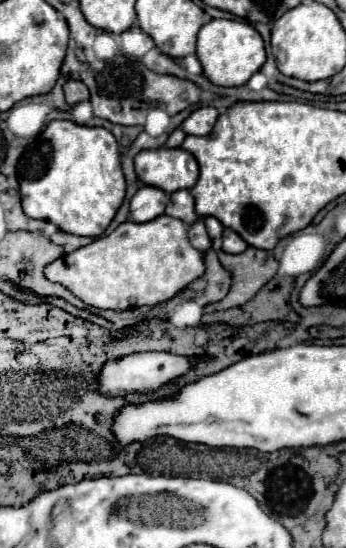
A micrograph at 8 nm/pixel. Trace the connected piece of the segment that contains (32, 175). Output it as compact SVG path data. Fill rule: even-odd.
M52 121L24 151L18 161L18 181L22 209L28 217L46 219L72 235L98 237L112 223L126 193L124 173L120 167L120 151L114 135L104 127L86 127L74 121Z

